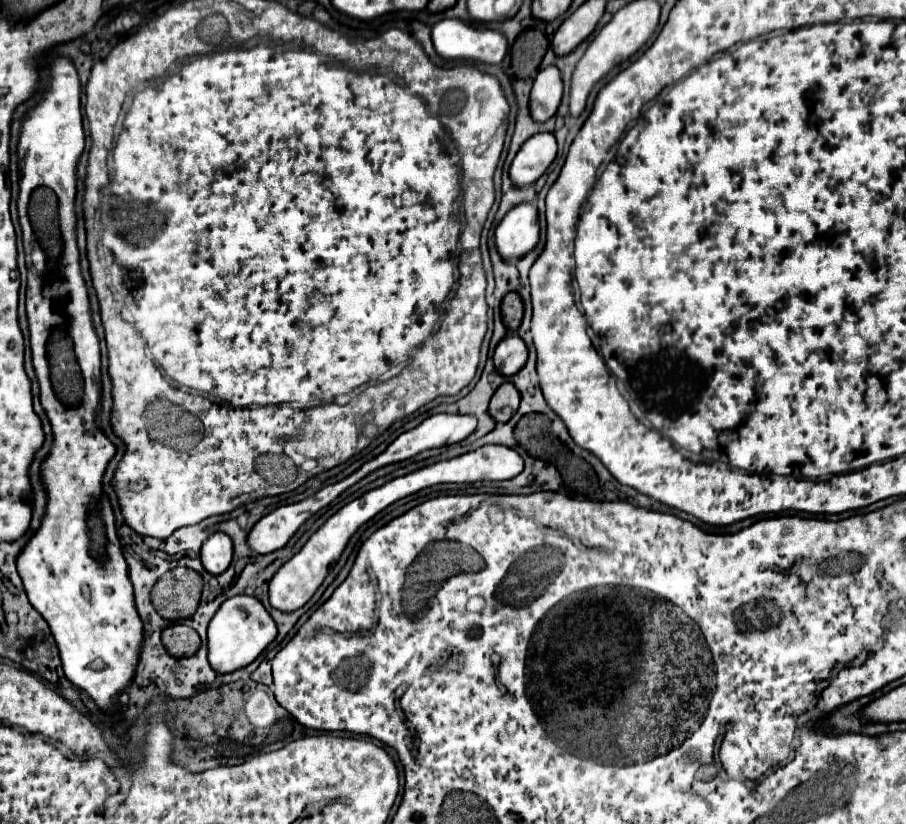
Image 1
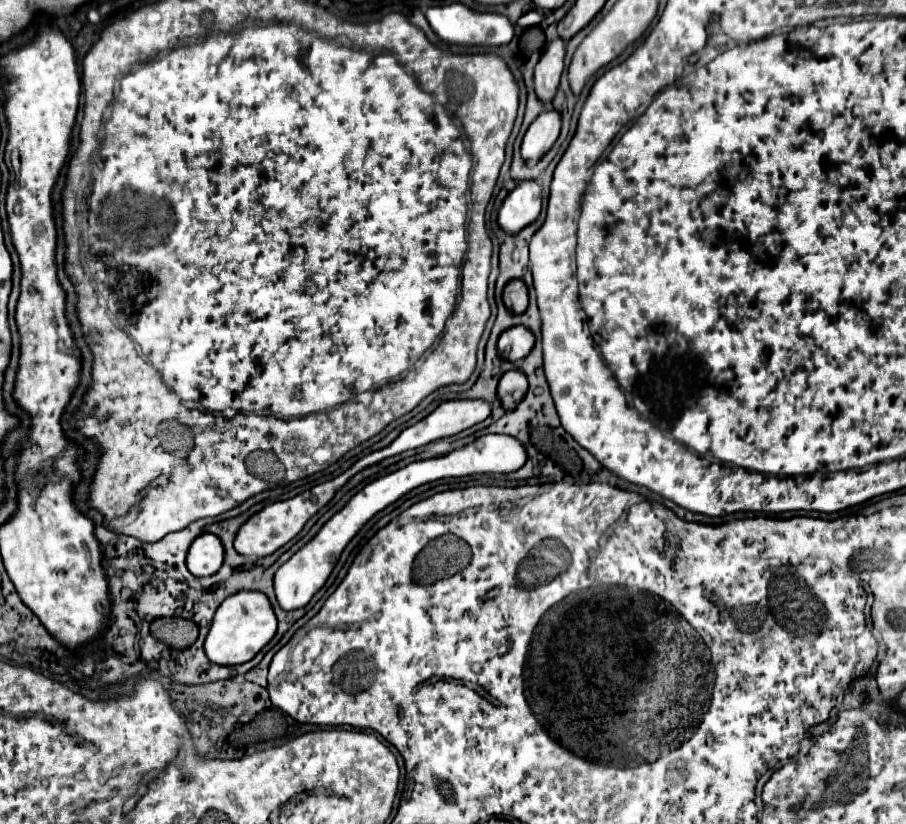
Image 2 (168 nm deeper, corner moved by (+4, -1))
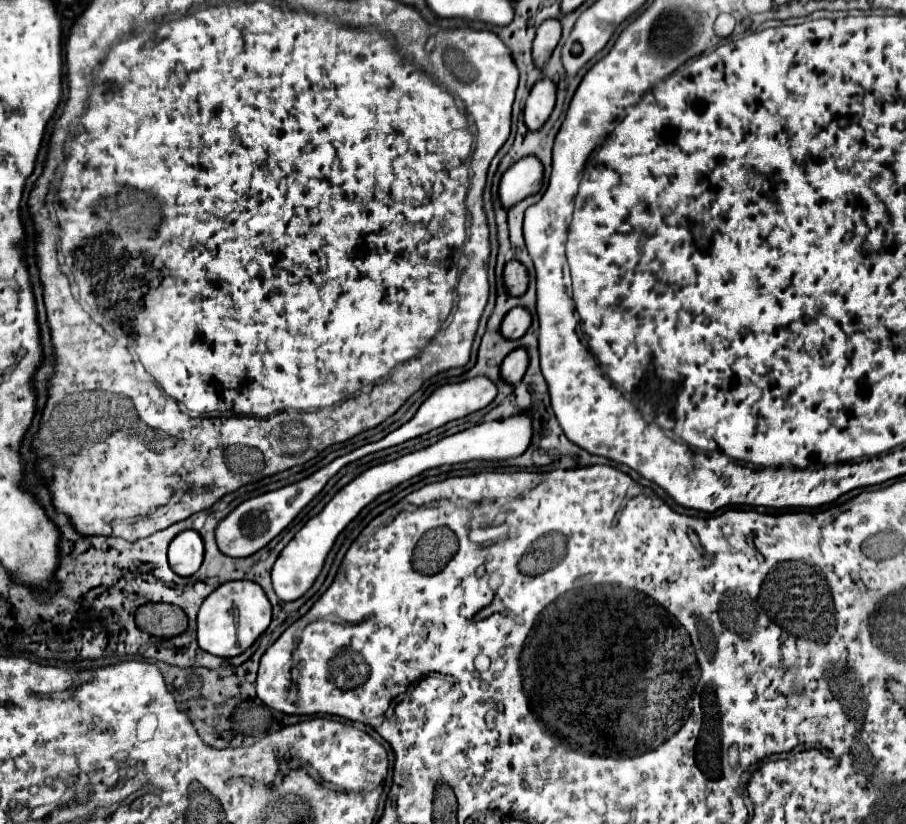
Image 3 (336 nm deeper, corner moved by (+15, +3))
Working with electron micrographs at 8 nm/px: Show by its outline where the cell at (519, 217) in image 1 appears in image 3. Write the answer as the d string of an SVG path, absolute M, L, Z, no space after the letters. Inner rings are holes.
M526 156L512 164L498 186L498 196L500 204L504 210L510 210L516 206L520 200L536 194L542 186L542 164L534 156Z

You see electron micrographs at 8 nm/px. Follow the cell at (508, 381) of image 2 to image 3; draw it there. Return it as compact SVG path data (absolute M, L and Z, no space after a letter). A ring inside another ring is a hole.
M516 348L504 358L504 362L500 366L500 376L504 382L516 384L522 380L526 368L528 368L528 354L524 348Z

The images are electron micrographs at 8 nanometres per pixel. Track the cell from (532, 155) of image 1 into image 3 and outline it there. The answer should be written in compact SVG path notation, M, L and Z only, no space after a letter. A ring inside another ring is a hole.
M540 80L528 94L524 108L524 124L530 132L542 128L542 124L550 118L556 102L556 86L550 80Z

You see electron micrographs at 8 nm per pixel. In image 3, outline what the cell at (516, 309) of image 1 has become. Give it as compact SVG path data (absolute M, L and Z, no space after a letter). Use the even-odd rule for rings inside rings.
M512 260L512 262L506 264L506 268L504 268L504 286L506 286L508 296L522 296L526 292L528 274L526 274L526 268L518 260Z

